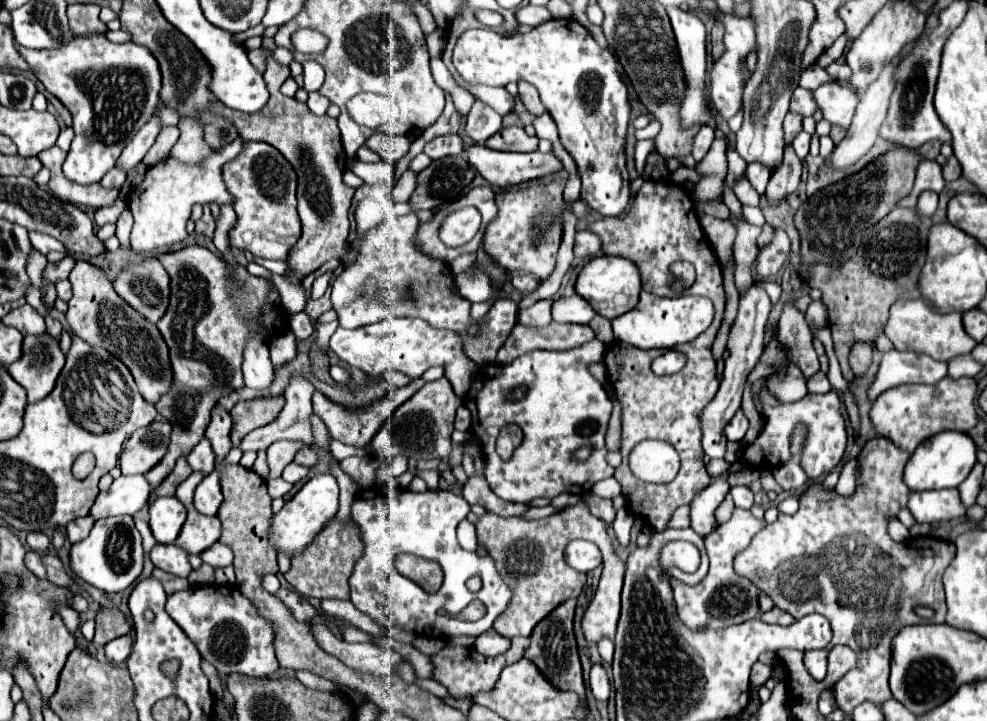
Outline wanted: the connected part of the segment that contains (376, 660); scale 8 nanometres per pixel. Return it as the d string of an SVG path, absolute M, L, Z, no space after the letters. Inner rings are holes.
M311 623L311 631L323 651L335 655L341 663L355 671L369 675L387 675L393 673L401 661L401 655L393 649L385 649L373 643L347 643L323 623Z

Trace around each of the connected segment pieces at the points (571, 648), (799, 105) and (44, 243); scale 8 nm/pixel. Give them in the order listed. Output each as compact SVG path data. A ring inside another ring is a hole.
M575 599L561 603L555 611L551 611L541 623L535 625L531 633L531 645L525 651L525 657L531 659L543 675L557 685L559 689L571 689L579 693L581 701L585 701L585 685L581 685L581 669L579 669L579 655L577 655L577 641L573 635L573 613L575 613Z
M797 87L791 99L791 111L801 113L803 117L811 117L817 111L817 101L813 99L813 91Z
M31 231L31 233L29 233L29 239L31 239L33 247L35 247L39 253L43 253L43 255L47 255L49 251L65 251L63 243L59 243L57 239L53 239L53 237L45 235L45 233L35 233L35 231Z

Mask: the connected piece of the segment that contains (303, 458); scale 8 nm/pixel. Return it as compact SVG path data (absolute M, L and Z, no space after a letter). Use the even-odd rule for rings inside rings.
M305 447L305 449L301 449L297 455L295 455L295 459L293 459L293 463L299 463L299 465L315 465L317 463L317 455L315 455L315 449L313 447Z

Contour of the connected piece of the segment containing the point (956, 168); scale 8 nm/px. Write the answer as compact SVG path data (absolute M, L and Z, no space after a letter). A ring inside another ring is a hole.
M953 155L949 157L947 165L943 167L943 177L945 177L947 183L949 183L949 181L955 181L955 179L961 177L961 165L959 165L959 161L957 161Z

